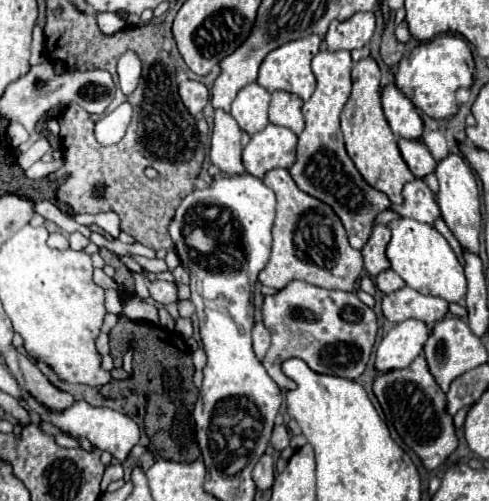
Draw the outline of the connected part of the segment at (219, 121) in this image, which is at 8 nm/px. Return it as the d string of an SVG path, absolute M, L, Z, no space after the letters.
M217 109L215 127L211 133L211 163L225 175L243 175L245 167L241 161L241 149L241 129L237 121L229 113Z

